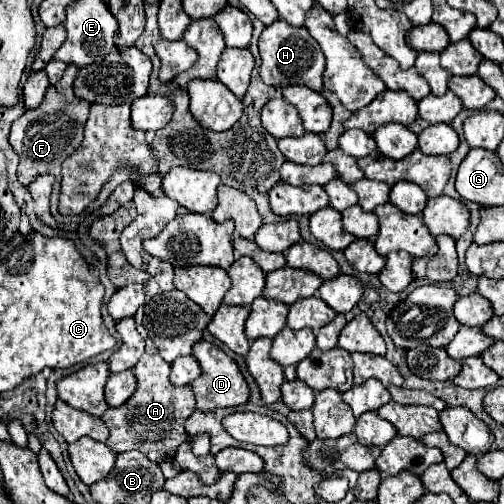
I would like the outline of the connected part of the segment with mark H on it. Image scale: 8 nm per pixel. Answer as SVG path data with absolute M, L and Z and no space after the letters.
M276 20L264 28L258 48L260 48L260 56L262 56L260 74L266 84L270 84L270 86L304 84L316 92L322 90L322 72L324 72L326 60L324 60L324 54L322 54L318 42L308 34L308 30L304 26L294 28L284 20Z

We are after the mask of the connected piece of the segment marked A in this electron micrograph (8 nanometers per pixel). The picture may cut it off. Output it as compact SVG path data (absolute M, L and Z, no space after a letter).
M146 342L146 352L132 368L132 372L138 382L136 392L130 396L130 400L126 400L126 404L118 408L108 408L102 414L102 420L110 430L106 446L116 454L122 454L126 450L140 450L154 462L172 460L176 448L188 440L184 422L196 410L192 388L174 386L168 382L170 364L158 356L158 348L154 346L154 342Z

